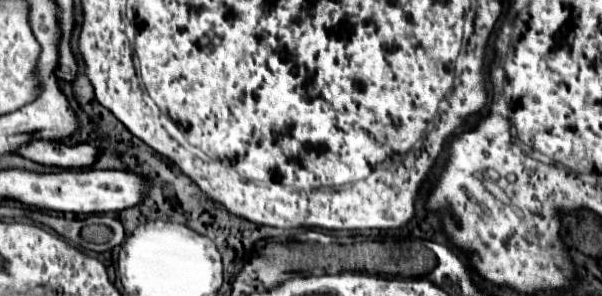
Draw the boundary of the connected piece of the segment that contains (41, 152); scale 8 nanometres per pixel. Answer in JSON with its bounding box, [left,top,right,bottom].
[20,142,100,168]

